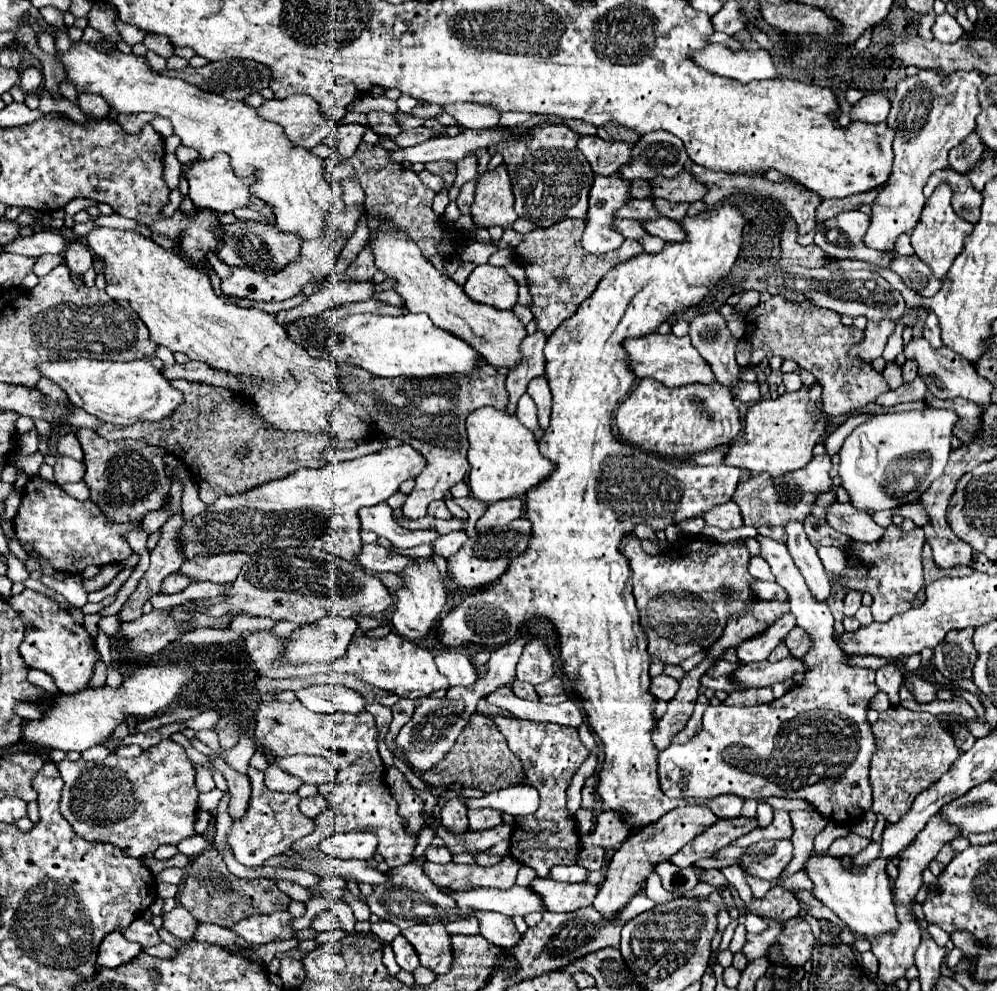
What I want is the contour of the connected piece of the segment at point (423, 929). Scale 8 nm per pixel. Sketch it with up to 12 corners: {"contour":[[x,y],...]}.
{"contour":[[442,923],[402,931],[422,967],[434,973],[452,965],[450,937]]}

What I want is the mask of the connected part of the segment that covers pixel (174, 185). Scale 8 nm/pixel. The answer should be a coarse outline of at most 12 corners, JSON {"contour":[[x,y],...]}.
{"contour":[[164,155],[164,183],[178,189],[182,165],[176,155]]}

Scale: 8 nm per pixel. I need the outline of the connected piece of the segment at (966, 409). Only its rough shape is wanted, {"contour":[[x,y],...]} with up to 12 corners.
{"contour":[[924,397],[926,407],[958,415],[952,433],[968,441],[980,425],[980,407],[968,399]]}

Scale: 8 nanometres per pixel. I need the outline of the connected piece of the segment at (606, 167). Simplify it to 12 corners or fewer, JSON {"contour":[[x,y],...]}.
{"contour":[[580,137],[578,149],[598,175],[614,175],[632,145]]}

